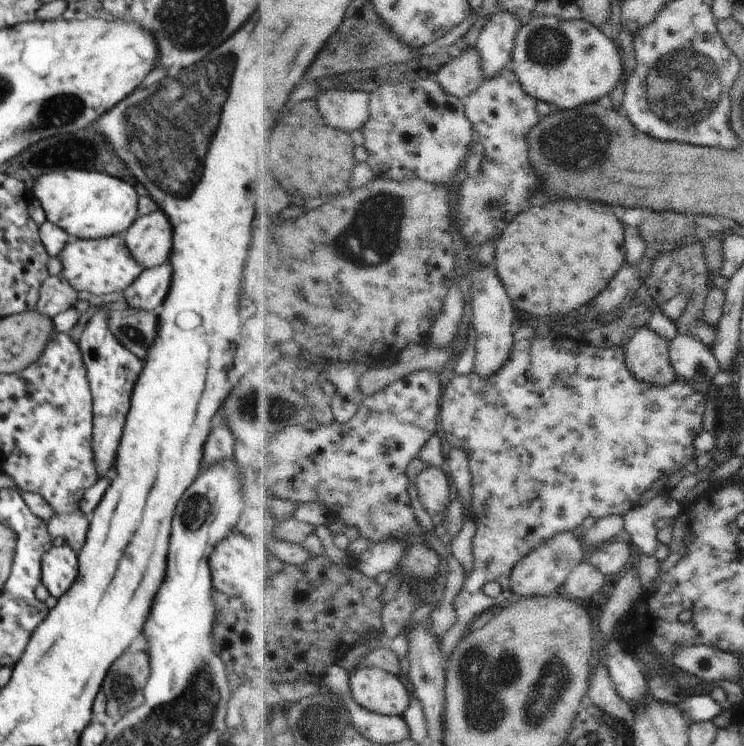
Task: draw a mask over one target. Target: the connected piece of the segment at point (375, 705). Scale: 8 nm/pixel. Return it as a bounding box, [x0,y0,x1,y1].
[351,667,413,716]

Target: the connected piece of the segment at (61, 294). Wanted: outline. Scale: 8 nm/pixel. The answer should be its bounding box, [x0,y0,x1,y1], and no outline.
[37,275,78,319]

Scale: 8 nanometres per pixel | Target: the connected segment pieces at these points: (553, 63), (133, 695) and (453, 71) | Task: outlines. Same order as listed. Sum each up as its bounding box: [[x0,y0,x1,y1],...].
[[514,16,624,110],[102,650,148,720],[437,47,485,100]]

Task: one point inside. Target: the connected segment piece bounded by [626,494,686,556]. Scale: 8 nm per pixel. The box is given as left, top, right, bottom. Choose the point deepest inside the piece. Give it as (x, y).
(641, 522)

